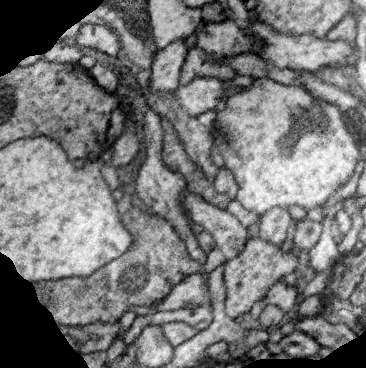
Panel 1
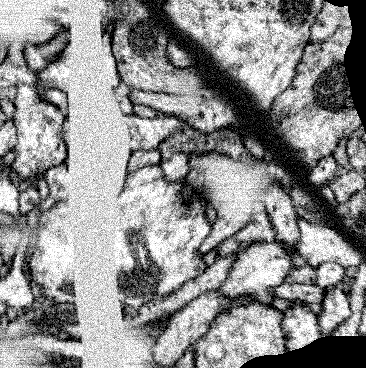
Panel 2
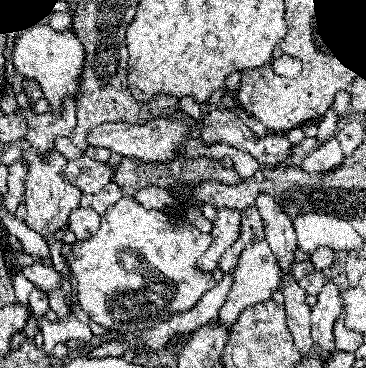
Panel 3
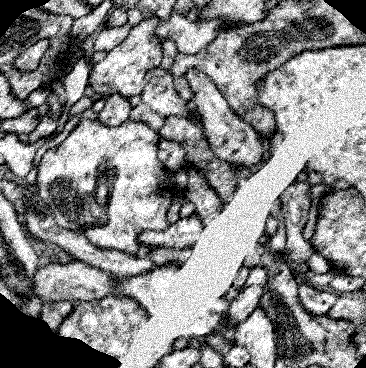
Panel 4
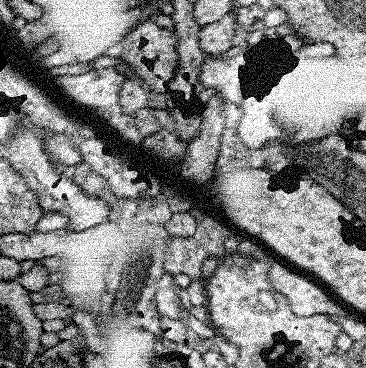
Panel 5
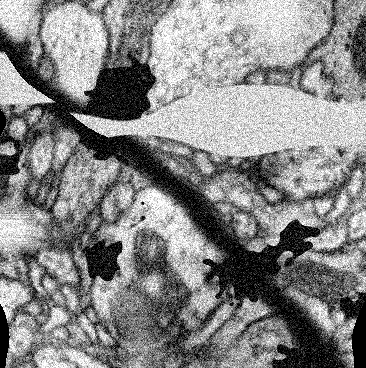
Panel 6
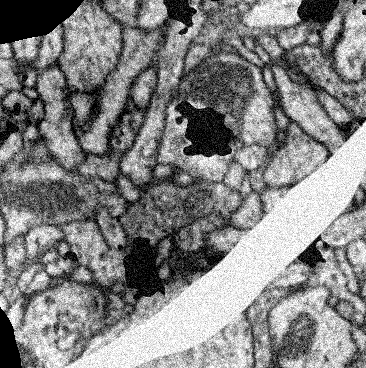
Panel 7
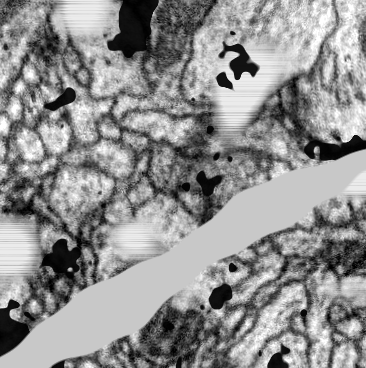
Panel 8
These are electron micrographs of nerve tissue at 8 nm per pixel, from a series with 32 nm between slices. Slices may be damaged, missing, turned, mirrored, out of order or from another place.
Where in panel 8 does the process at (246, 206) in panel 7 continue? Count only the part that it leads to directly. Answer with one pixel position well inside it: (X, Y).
(140, 144)

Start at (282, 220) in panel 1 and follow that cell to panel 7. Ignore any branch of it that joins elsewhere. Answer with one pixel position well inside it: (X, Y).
(251, 156)

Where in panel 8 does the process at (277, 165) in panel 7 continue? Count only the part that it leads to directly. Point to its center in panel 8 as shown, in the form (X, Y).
(79, 190)

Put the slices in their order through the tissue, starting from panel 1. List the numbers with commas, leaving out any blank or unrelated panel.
1, 2, 4, 3, 6, 8, 5, 7

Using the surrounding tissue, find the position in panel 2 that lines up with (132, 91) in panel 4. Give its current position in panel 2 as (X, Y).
(60, 158)

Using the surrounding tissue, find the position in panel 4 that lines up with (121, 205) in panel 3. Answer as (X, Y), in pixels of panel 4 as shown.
(147, 134)

